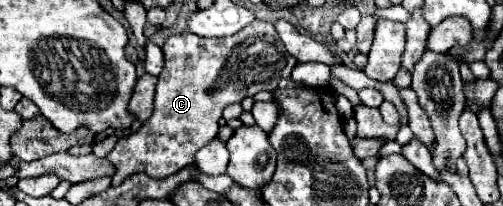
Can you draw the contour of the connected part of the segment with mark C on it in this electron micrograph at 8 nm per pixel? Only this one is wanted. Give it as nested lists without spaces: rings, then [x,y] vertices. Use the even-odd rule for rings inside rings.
[[[254,21],[252,25],[244,27],[240,33],[224,39],[204,39],[194,33],[180,33],[172,35],[164,45],[164,69],[158,77],[156,97],[154,97],[154,111],[148,121],[142,123],[140,129],[130,133],[128,137],[120,137],[114,149],[106,155],[106,159],[114,165],[116,175],[112,177],[114,185],[120,185],[128,175],[140,171],[150,177],[168,177],[180,171],[186,165],[194,163],[194,155],[200,147],[204,147],[212,137],[218,133],[218,119],[222,117],[222,109],[230,103],[240,103],[244,97],[252,97],[258,91],[276,91],[280,79],[290,77],[290,71],[298,63],[282,45],[278,33],[274,31],[272,23]],[[220,73],[232,73],[232,79],[218,85]]]

